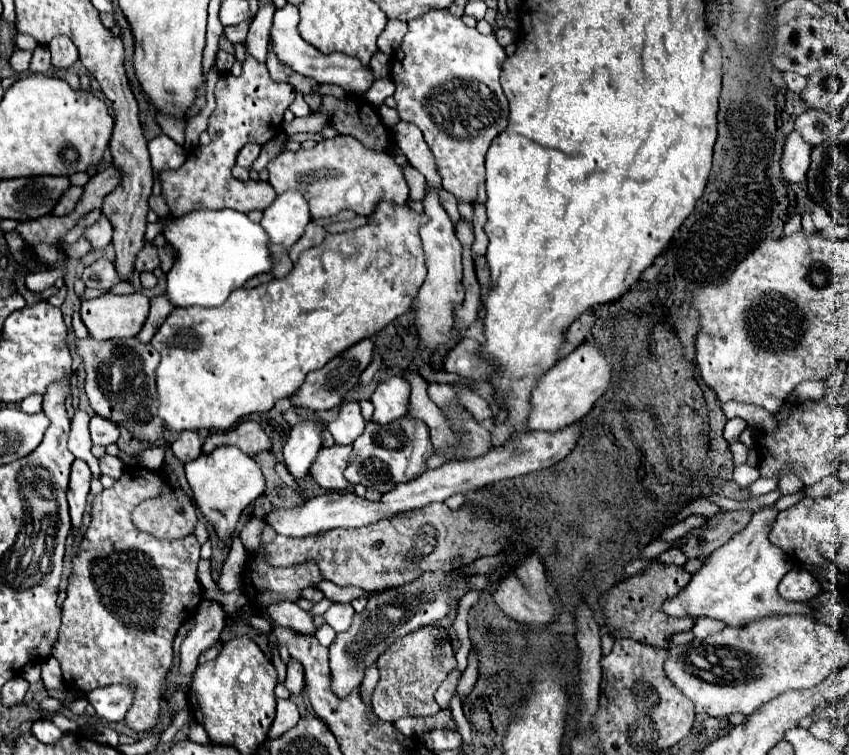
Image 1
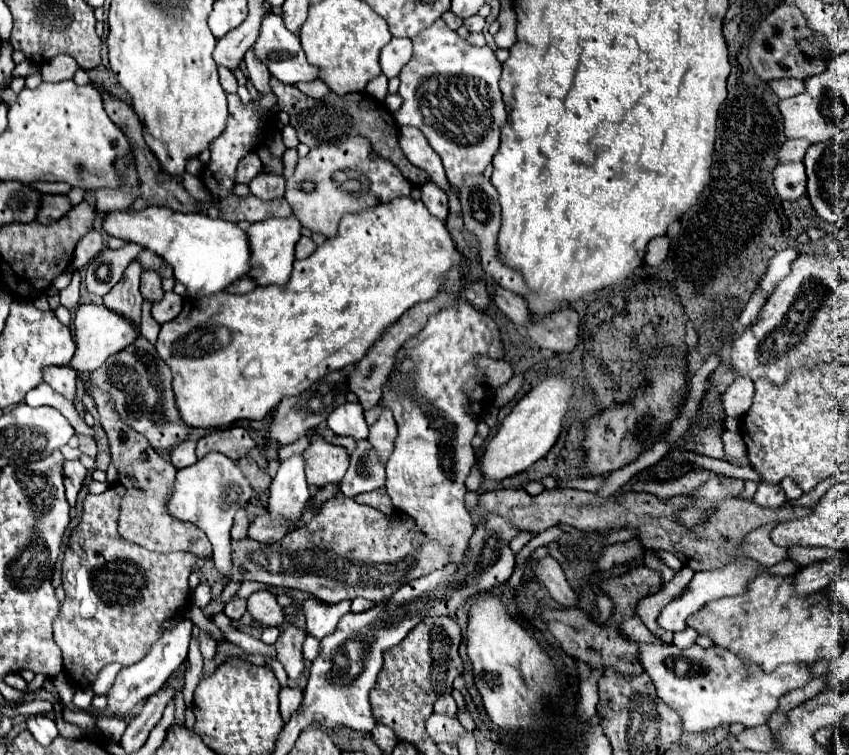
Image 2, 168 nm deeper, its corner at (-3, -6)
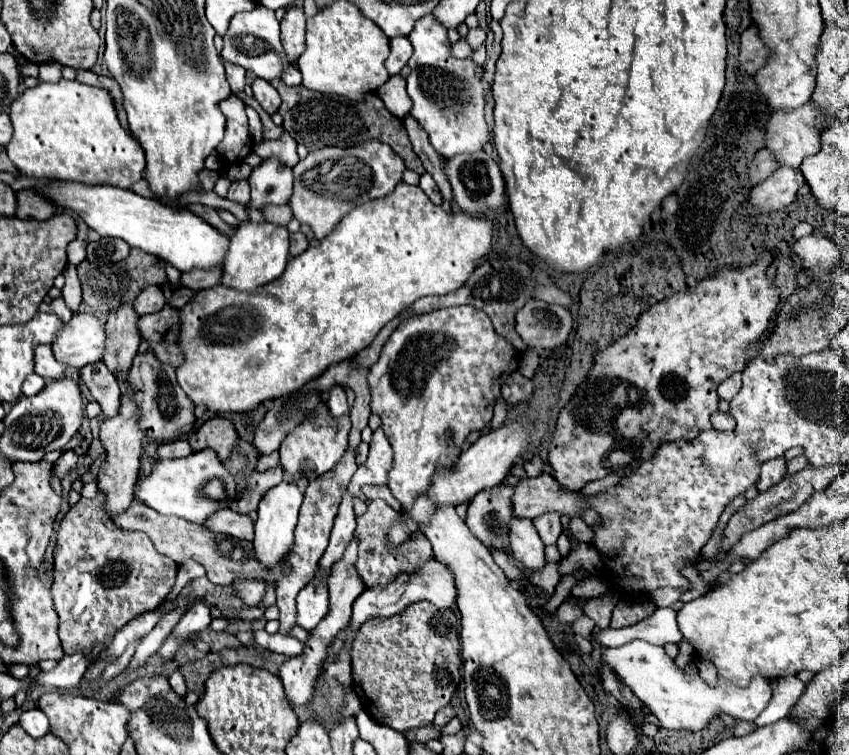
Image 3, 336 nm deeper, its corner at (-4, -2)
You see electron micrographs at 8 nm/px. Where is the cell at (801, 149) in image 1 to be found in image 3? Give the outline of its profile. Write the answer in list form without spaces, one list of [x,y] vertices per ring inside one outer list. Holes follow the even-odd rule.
[[[779,167],[771,173],[763,183],[751,189],[751,197],[747,201],[749,215],[757,213],[771,213],[779,211],[785,205],[795,201],[797,189],[805,183],[801,171],[795,171],[791,167]]]

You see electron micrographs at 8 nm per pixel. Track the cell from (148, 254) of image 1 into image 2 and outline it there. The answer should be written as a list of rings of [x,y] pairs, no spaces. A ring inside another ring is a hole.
[[[142,271],[140,293],[142,293],[144,299],[160,301],[162,295],[164,295],[164,291],[162,291],[162,277],[156,271]]]

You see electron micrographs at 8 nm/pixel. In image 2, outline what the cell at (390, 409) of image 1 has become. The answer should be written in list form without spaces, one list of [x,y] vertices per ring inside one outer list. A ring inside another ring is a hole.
[[[382,407],[378,421],[370,427],[368,439],[370,439],[372,447],[378,451],[378,457],[384,459],[384,463],[386,463],[390,453],[394,451],[394,439],[396,439],[396,423],[394,423],[394,417],[388,407]]]

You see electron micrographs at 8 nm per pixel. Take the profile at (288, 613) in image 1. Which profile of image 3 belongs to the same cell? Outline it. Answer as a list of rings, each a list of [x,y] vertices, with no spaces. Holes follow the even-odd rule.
[[[235,579],[231,585],[235,597],[239,597],[249,607],[255,607],[265,593],[265,581],[257,579]]]

